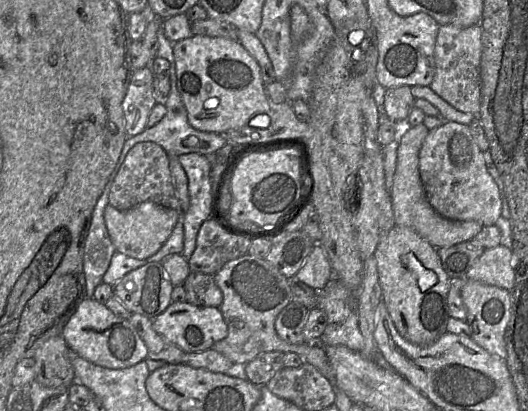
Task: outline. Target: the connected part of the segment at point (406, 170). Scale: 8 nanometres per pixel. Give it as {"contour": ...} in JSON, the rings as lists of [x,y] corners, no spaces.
{"contour":[[[423,125],[403,126],[398,137],[396,169],[391,189],[395,224],[415,230],[435,248],[450,247],[472,240],[484,227],[475,220],[451,220],[437,213],[426,199],[419,172],[419,151],[429,129]]]}

